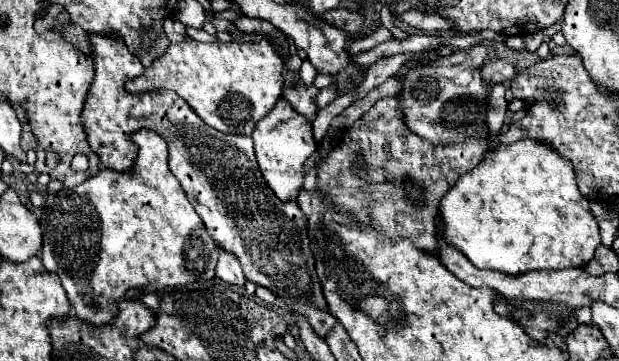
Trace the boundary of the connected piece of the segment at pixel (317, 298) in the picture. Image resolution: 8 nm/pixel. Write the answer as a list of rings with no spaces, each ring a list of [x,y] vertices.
[[[90,32],[88,38],[94,58],[94,80],[84,102],[82,126],[100,162],[112,170],[132,168],[136,146],[128,136],[140,128],[158,132],[170,148],[170,170],[174,170],[212,240],[238,256],[248,280],[272,290],[288,304],[288,310],[304,314],[316,334],[324,338],[336,324],[336,318],[326,308],[314,270],[304,212],[296,202],[280,202],[272,194],[254,158],[252,138],[212,130],[178,94],[168,90],[160,94],[128,94],[124,82],[142,74],[144,66],[140,60],[116,34]]]

